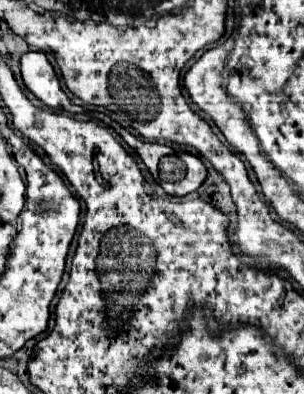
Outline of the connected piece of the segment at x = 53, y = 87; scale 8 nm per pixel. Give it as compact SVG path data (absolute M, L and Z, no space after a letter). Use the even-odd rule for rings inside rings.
M28 52L20 58L20 70L22 70L22 80L26 88L42 100L50 108L64 108L72 110L70 98L62 92L60 80L48 62L48 58L42 52Z

